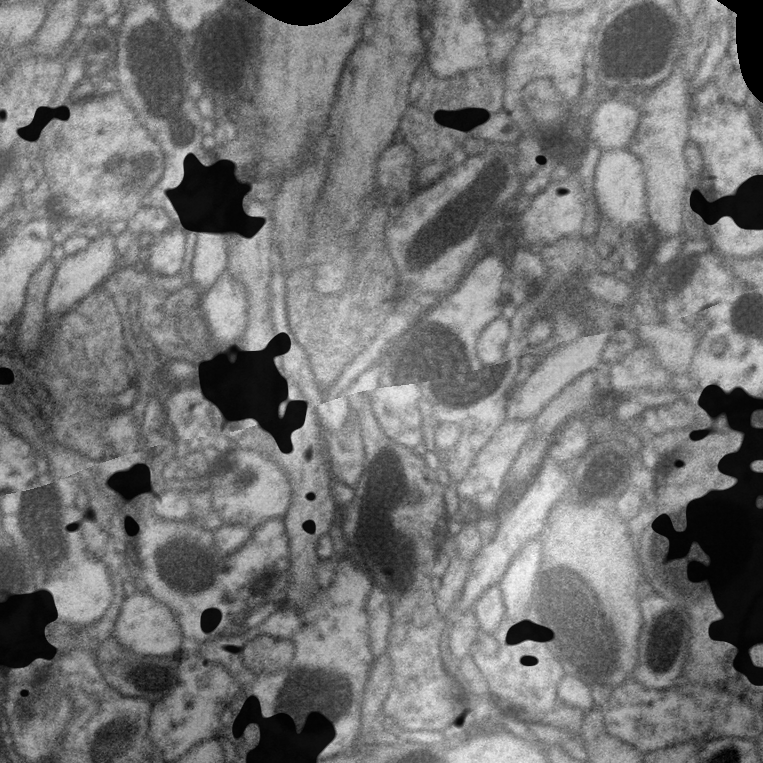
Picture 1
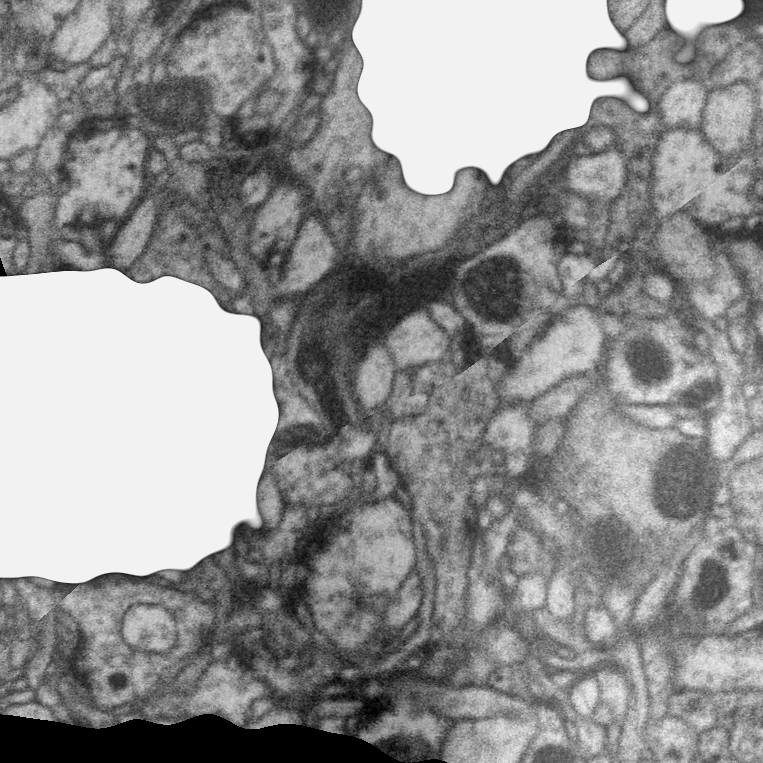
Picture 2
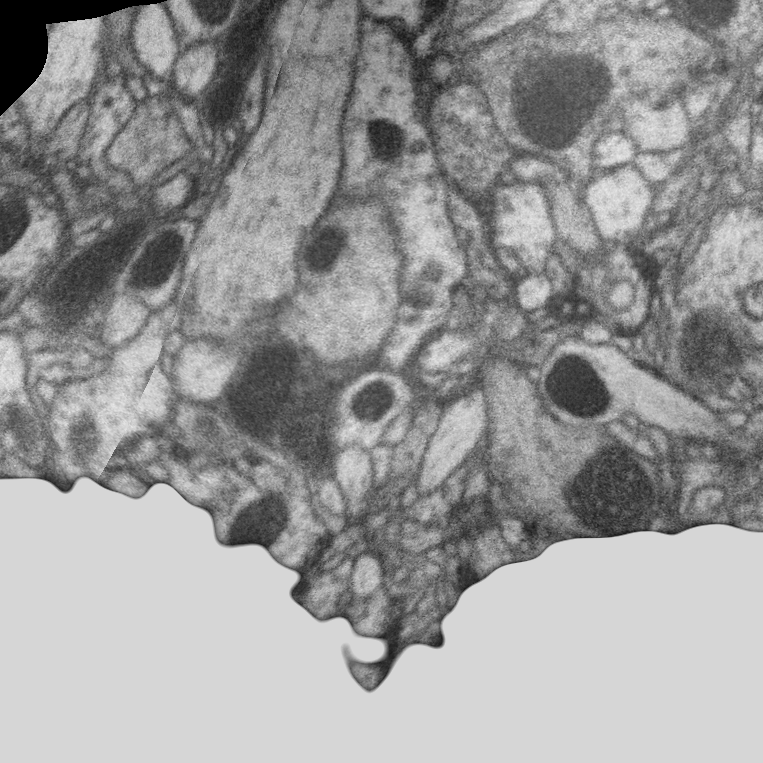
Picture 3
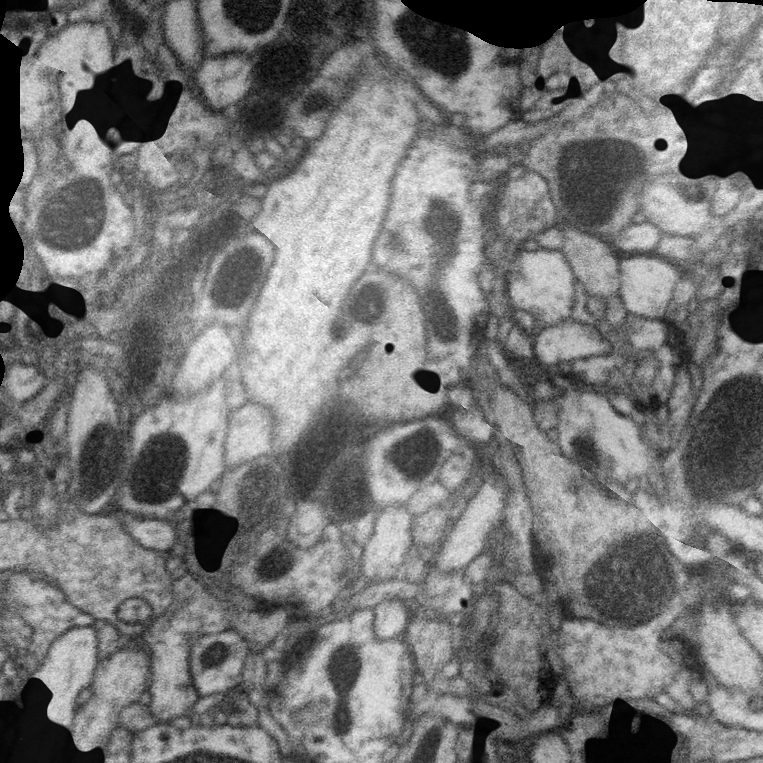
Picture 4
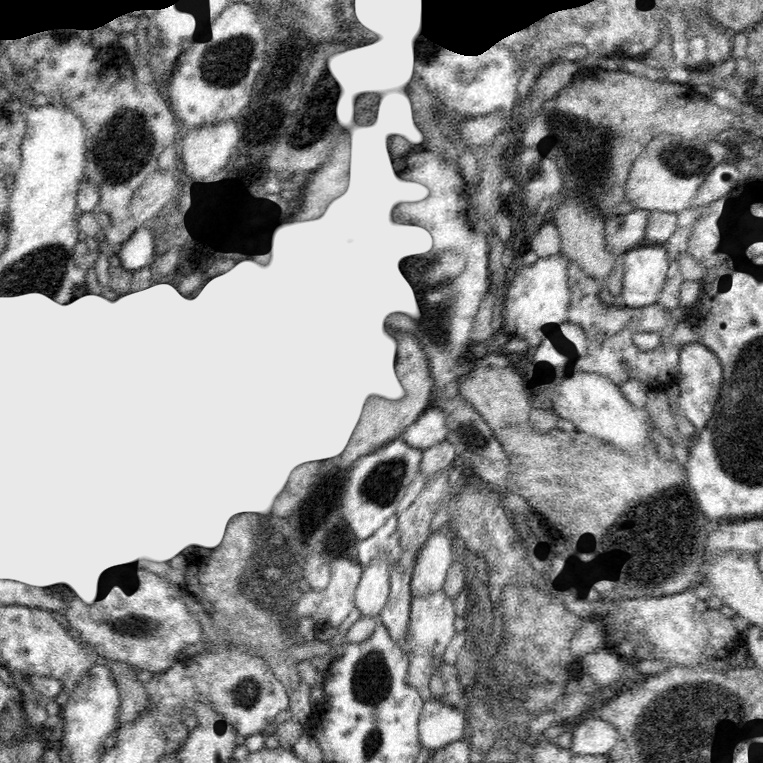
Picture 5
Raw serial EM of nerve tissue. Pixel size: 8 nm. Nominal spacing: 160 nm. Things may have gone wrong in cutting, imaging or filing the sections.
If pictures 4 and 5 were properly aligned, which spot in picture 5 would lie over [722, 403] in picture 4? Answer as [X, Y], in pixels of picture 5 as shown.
[740, 374]

